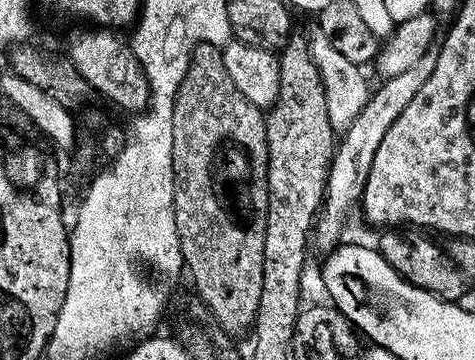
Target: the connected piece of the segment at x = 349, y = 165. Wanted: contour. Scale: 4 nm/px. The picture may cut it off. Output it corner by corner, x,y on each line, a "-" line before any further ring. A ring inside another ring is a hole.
432,45
422,54
412,67
406,72
398,72
398,76
384,78
381,86
371,91
365,108
355,117
354,123
343,131
343,138
335,145
331,168
328,170
327,188
324,191
324,200
313,225
312,242
323,252
330,252
341,243
340,238
346,218
350,210
361,201
364,195
366,178
373,164
374,152
378,152
378,144
382,144
382,136
390,129
390,124
402,116
402,108
414,100
414,95
430,80
434,67
438,65
439,45

